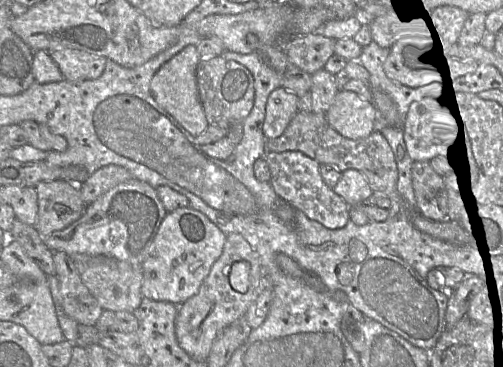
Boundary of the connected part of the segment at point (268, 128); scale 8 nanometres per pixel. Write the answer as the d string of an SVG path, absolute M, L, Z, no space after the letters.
M284 89L274 90L266 104L263 122L263 134L267 140L280 137L290 124L298 110L299 98L296 94Z

